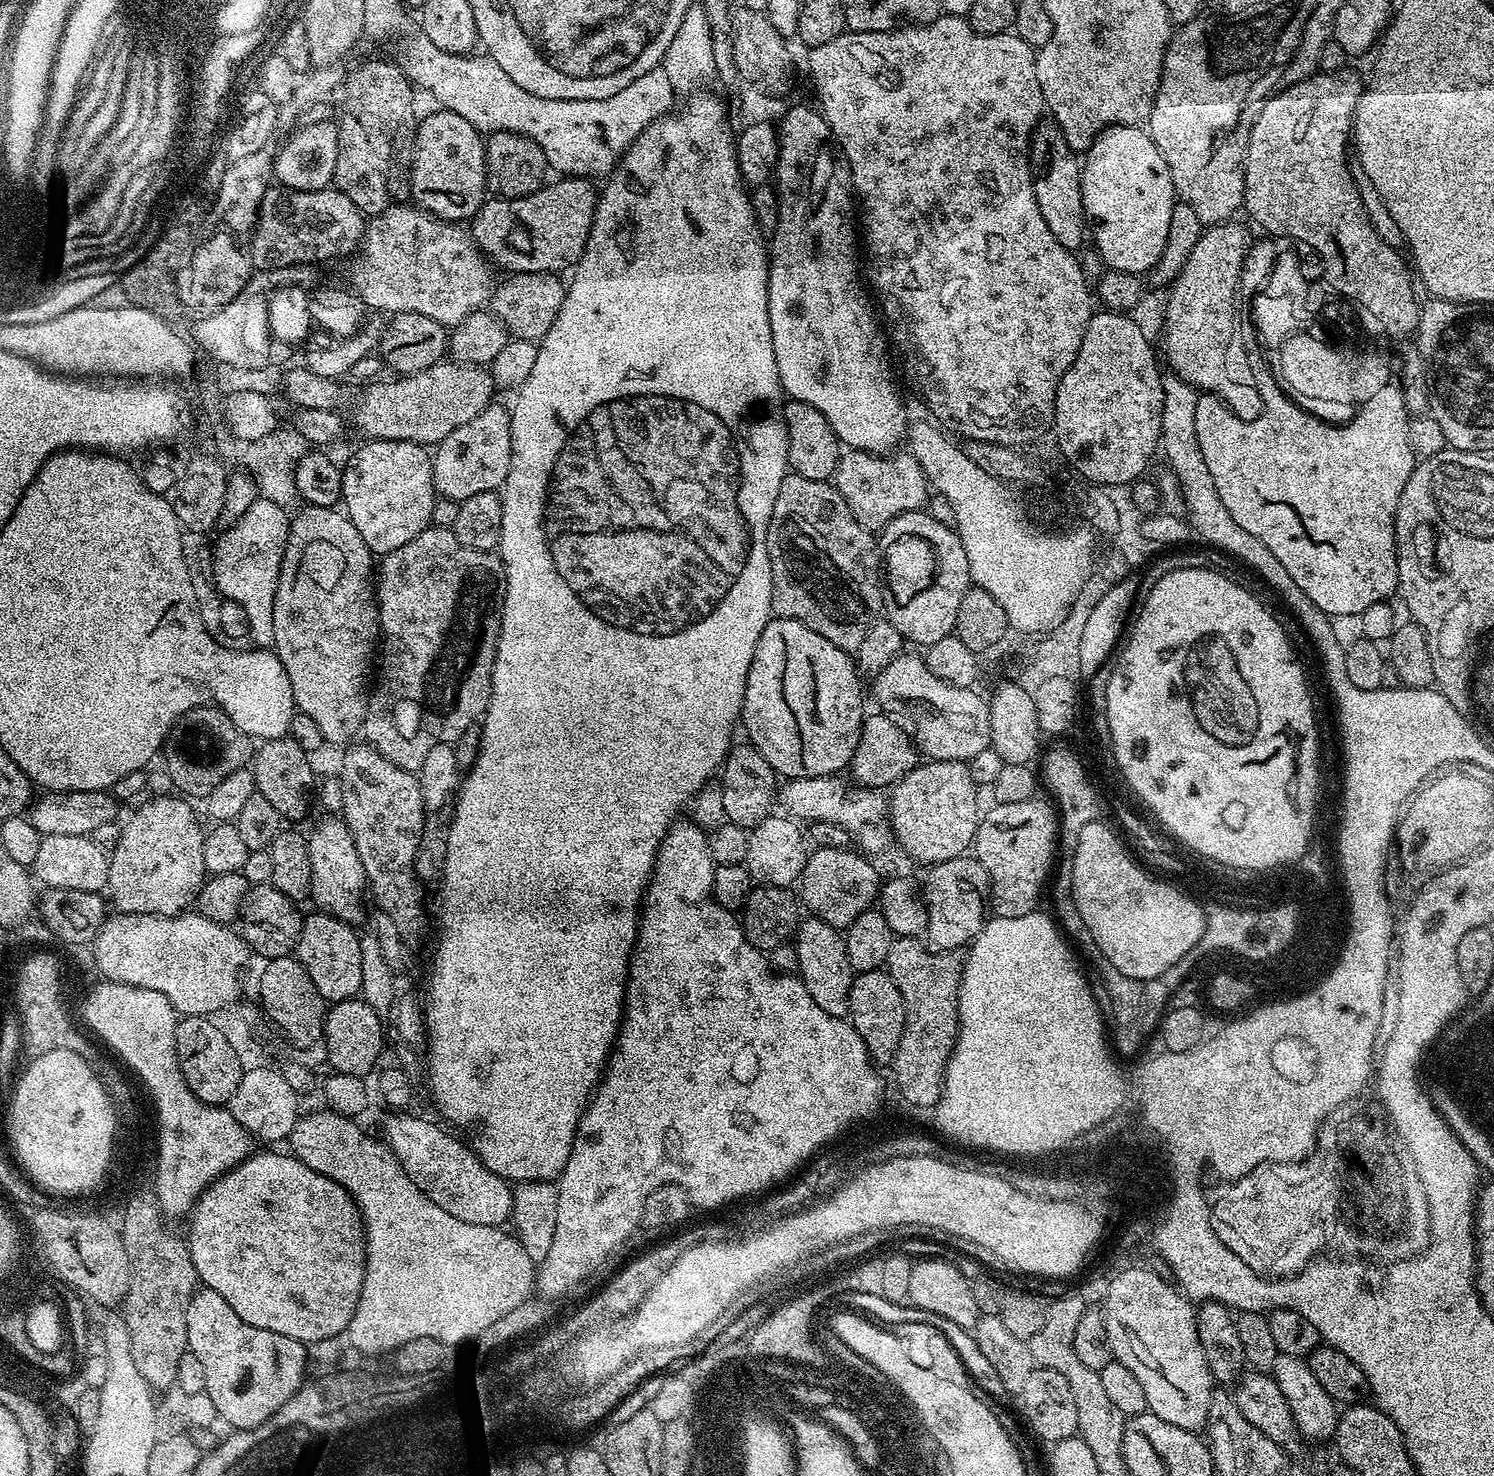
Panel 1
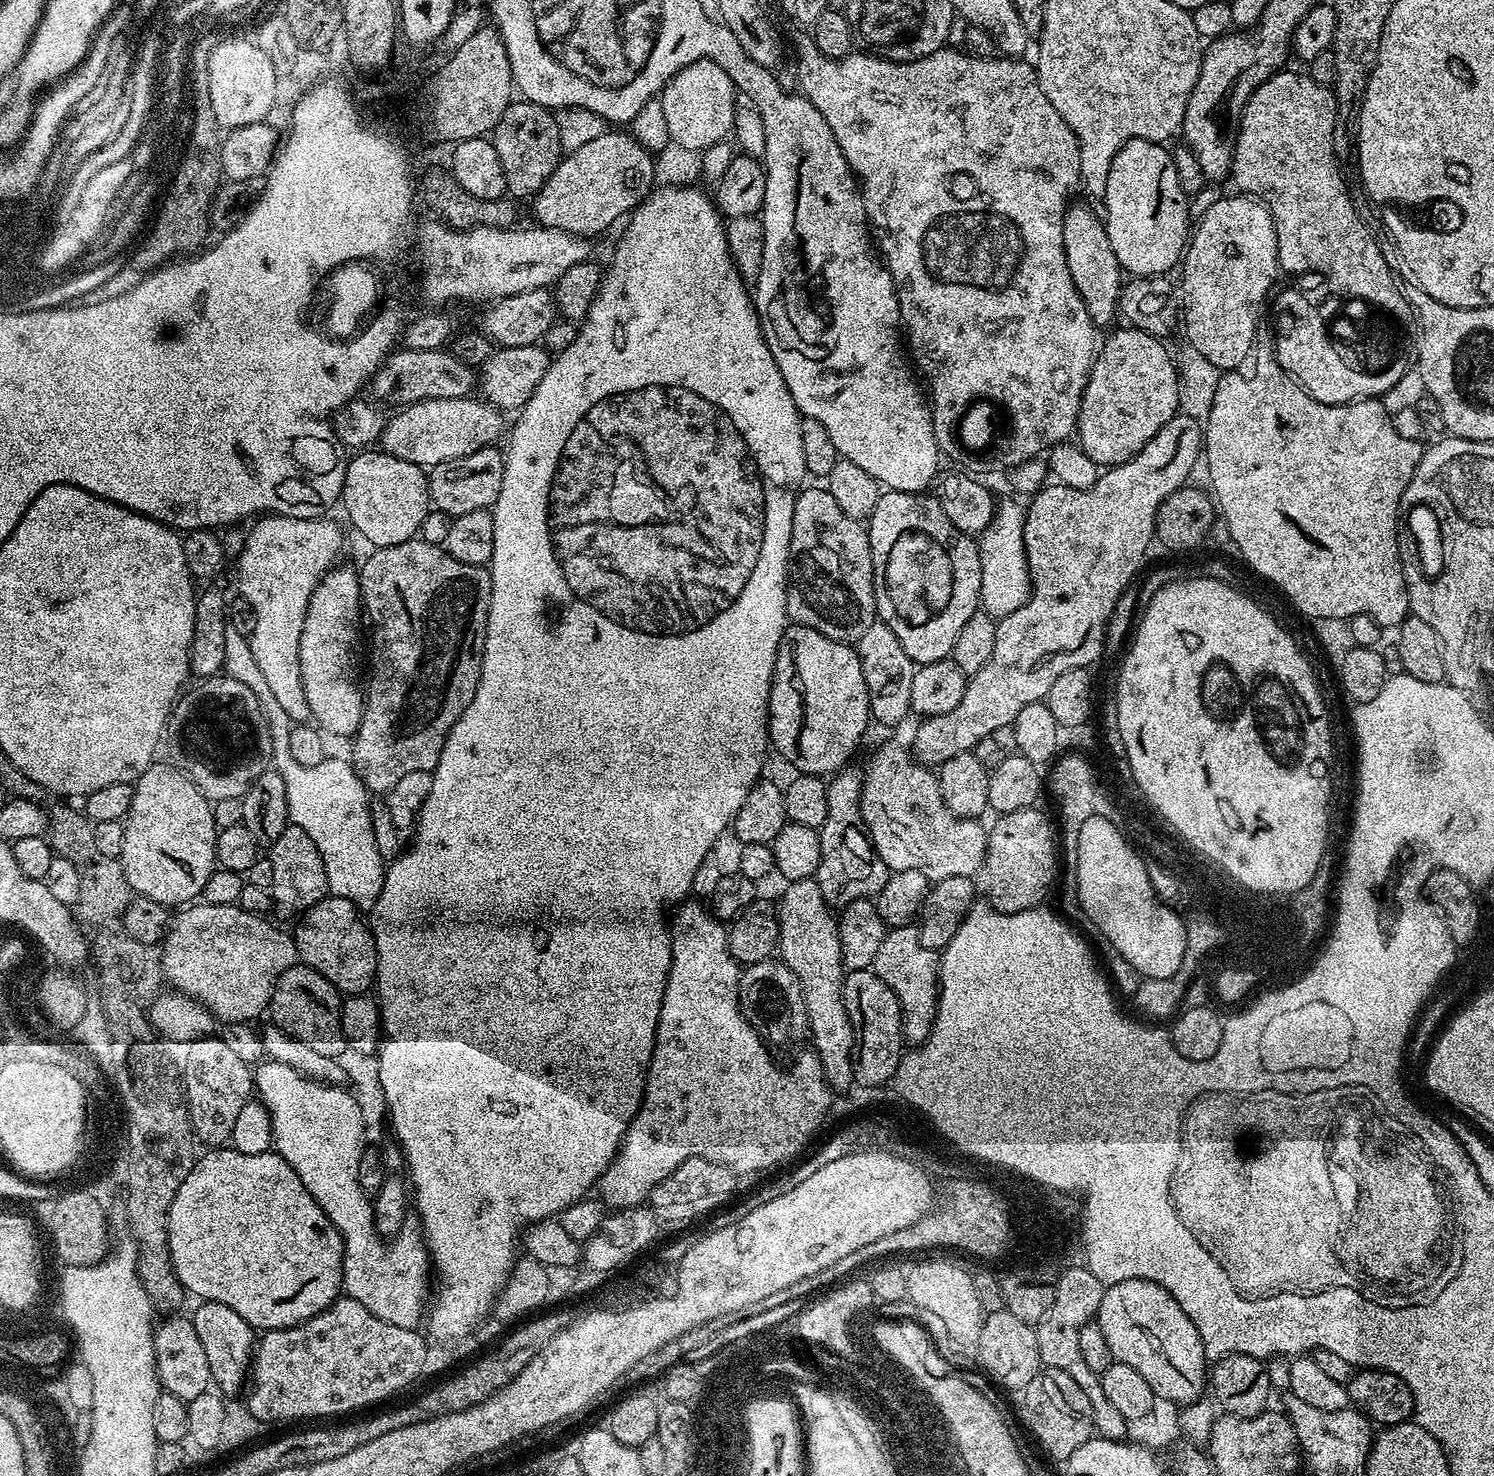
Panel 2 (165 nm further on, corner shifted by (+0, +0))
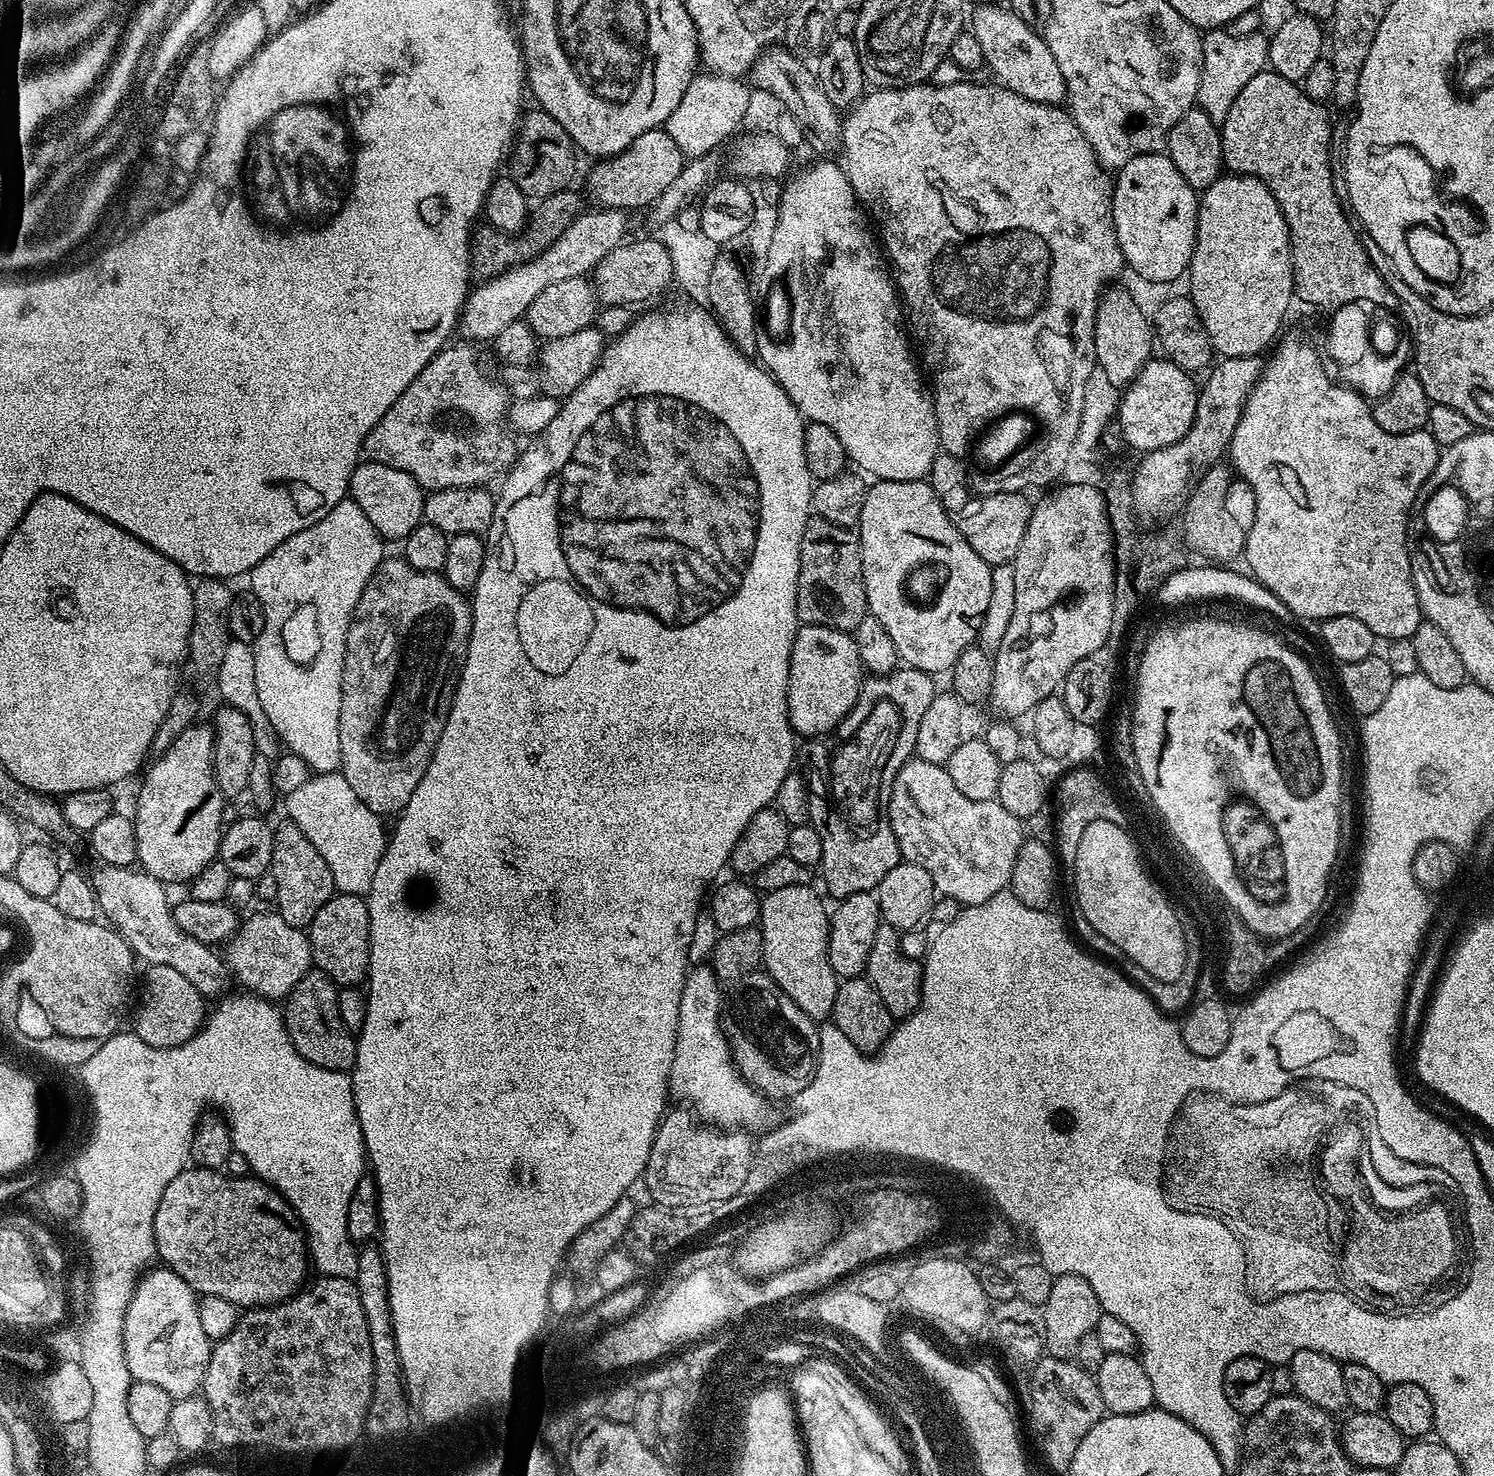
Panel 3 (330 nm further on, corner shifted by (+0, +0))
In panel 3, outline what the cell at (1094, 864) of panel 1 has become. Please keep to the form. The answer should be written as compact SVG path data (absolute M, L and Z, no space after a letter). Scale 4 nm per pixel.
M1114 820L1090 822L1082 830L1082 838L1078 838L1074 894L1088 921L1106 938L1115 940L1129 965L1146 970L1154 978L1172 980L1181 976L1180 968L1186 968L1186 940L1180 940L1182 928L1176 928L1172 912L1164 908L1164 900L1144 880L1140 861L1136 841L1121 826L1116 826Z

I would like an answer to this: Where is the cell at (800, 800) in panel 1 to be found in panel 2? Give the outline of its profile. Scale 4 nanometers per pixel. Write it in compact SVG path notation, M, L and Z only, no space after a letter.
M884 744L872 756L868 768L863 769L864 785L860 787L860 812L863 820L863 827L866 829L867 837L871 840L872 847L876 849L882 862L886 862L886 866L892 872L901 872L902 870L918 870L922 874L926 874L929 882L935 882L946 878L958 878L959 876L975 877L984 866L984 855L988 849L988 828L980 825L981 821L976 818L967 816L956 816L946 806L946 802L942 798L942 790L940 789L940 781L937 773L931 767L925 766L915 759L911 751L908 752L900 744Z

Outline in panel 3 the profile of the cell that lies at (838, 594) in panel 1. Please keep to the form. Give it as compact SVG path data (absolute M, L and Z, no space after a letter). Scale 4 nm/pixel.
M819 518L809 519L800 543L800 569L796 583L796 618L801 625L830 626L855 633L858 622L869 615L862 578L860 538L853 529L834 526Z

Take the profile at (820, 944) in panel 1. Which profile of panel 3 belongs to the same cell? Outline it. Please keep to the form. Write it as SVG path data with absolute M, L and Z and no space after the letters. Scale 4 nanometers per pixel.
M811 883L782 886L782 890L763 893L758 927L762 934L763 971L811 1020L824 1022L834 1010L838 978L828 961L829 909L824 909Z

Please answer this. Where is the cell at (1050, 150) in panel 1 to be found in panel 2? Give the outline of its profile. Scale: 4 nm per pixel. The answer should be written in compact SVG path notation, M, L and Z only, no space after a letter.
M1069 203L1062 226L1062 246L1066 250L1066 266L1070 266L1070 278L1074 278L1074 286L1090 314L1093 325L1101 326L1100 324L1108 324L1112 319L1117 319L1122 269L1114 254L1114 246L1110 246L1110 238L1104 228L1103 219L1097 213L1095 216L1087 203L1084 203L1085 205L1076 203Z

